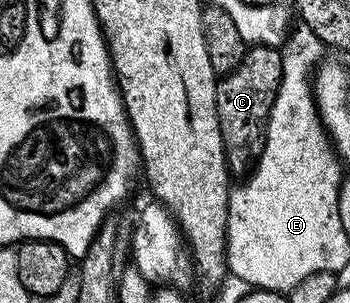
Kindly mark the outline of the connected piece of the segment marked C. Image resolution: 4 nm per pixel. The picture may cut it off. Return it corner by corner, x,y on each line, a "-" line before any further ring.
255,44
247,47
242,61
218,80
216,102
226,166
235,177
245,178
263,159
266,120
282,81
282,54
277,47

